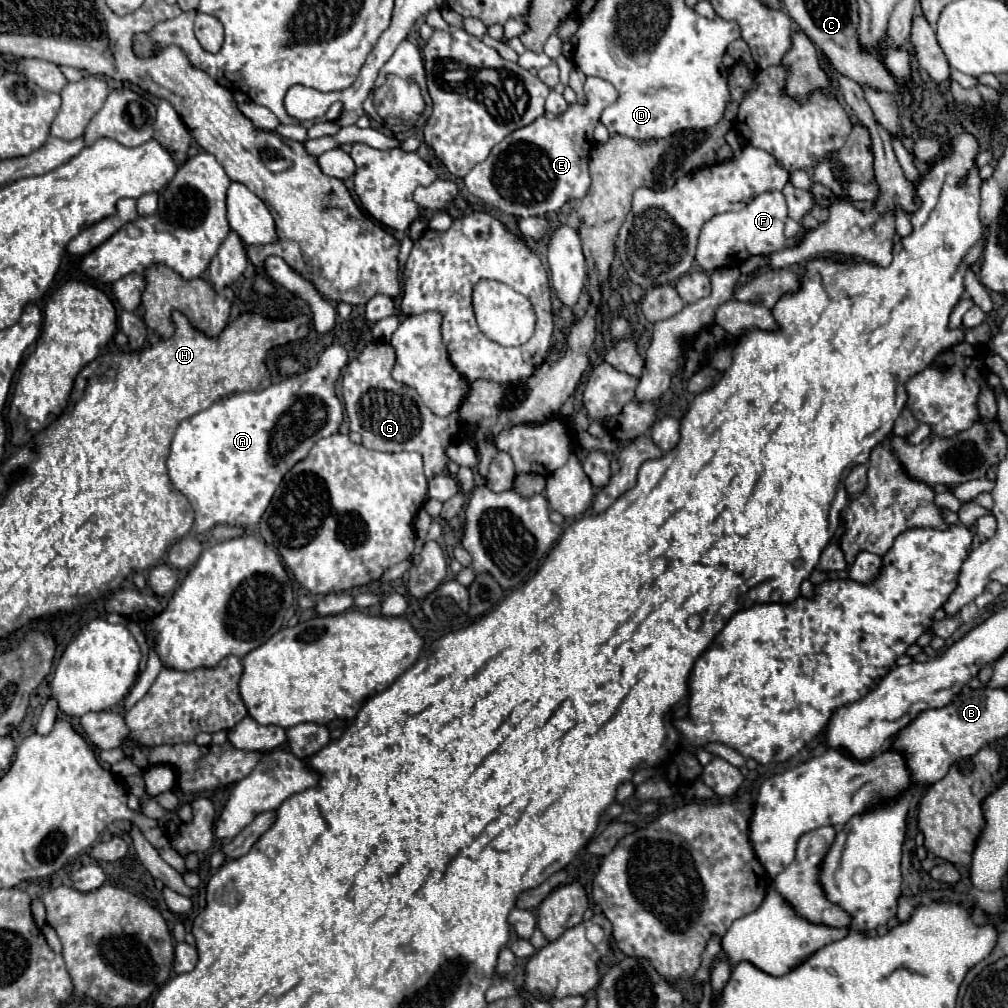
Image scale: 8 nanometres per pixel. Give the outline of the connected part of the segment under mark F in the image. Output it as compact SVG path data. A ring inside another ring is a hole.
M768 191L758 195L746 209L728 211L712 217L704 223L698 239L696 261L704 271L714 271L718 267L732 267L748 259L750 255L768 255L780 251L788 245L784 237L784 221L788 217L786 201L780 191Z

